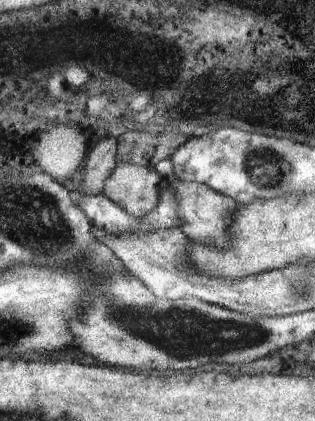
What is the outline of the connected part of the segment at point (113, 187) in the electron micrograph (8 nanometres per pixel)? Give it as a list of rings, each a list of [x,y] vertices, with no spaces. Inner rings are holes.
[[[119,163],[106,182],[104,194],[136,219],[141,219],[158,207],[166,183],[154,168]]]

